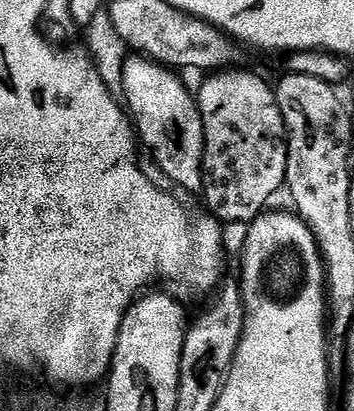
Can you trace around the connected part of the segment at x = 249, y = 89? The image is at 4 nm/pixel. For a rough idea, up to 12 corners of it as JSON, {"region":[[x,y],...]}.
{"region":[[239,68],[195,95],[202,195],[250,224],[285,189],[276,91]]}

